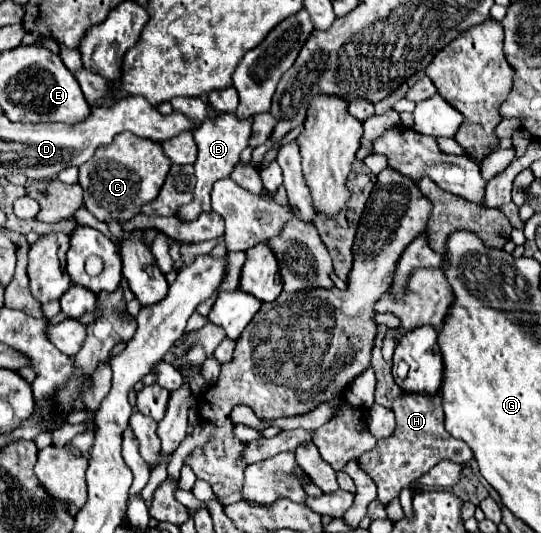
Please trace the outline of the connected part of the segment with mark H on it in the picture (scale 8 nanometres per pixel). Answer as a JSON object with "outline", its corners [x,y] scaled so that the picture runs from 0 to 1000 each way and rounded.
{"outline":[[[813,734],[806,745],[743,737],[739,749],[728,752],[725,771],[732,779],[728,816],[699,827],[695,846],[684,846],[673,861],[665,861],[665,876],[695,902],[699,940],[710,947],[721,944],[728,932],[736,932],[739,917],[754,914],[762,902],[787,891],[810,865],[828,861],[828,865],[839,865],[847,872],[861,872],[876,857],[872,842],[858,827],[843,827],[821,805]]]}

